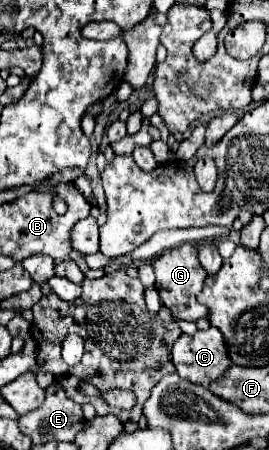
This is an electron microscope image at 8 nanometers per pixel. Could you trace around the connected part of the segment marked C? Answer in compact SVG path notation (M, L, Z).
M207 328L207 330L197 330L195 334L181 334L171 350L171 360L177 368L177 374L181 378L187 378L193 384L201 384L201 386L209 386L215 378L219 378L225 368L231 366L227 348L225 348L225 340L223 334L217 328Z

